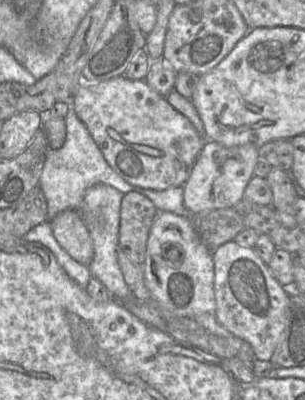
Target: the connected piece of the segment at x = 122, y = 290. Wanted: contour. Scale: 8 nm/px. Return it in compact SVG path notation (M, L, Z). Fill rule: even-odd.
M96 184L85 191L79 211L93 243L93 258L88 268L92 276L97 278L107 288L113 299L121 302L128 311L144 323L165 332L166 322L157 310L150 304L140 302L132 297L118 263L120 207L123 196L122 192L106 184Z

